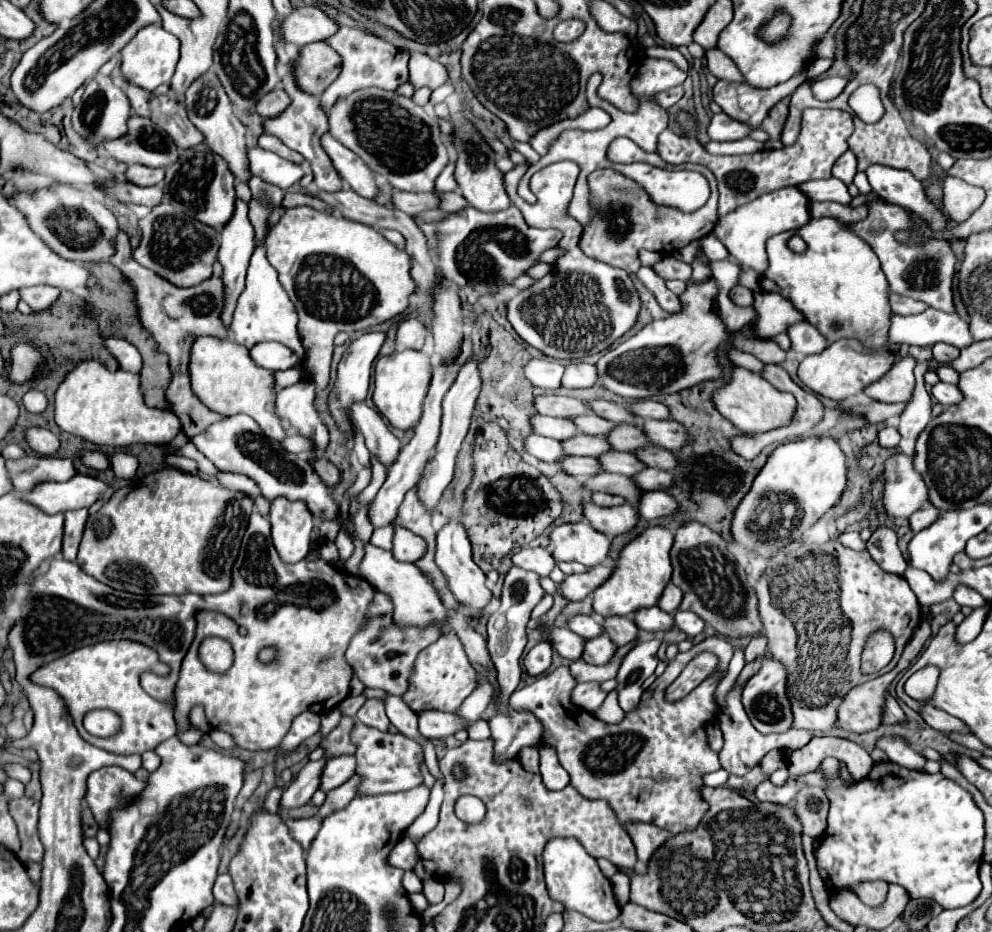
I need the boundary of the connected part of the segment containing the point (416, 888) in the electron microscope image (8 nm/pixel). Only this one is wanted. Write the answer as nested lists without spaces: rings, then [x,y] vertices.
[[[405,871],[402,883],[407,894],[421,892],[423,888],[422,880],[415,875],[414,871]]]

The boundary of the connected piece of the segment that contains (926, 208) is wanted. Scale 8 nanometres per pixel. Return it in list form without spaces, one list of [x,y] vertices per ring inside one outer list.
[[[871,165],[865,173],[871,189],[885,201],[909,209],[911,213],[921,217],[933,231],[945,231],[949,227],[949,217],[943,215],[941,207],[927,199],[923,183],[917,181],[909,171]]]

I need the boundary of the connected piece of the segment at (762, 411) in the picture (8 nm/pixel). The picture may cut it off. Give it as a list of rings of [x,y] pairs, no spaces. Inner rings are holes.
[[[737,367],[733,371],[731,381],[713,395],[713,403],[723,417],[727,417],[739,431],[745,431],[745,433],[765,433],[765,431],[773,431],[777,427],[789,425],[797,409],[797,401],[791,393],[783,393],[775,389],[759,373],[751,373],[743,367]]]

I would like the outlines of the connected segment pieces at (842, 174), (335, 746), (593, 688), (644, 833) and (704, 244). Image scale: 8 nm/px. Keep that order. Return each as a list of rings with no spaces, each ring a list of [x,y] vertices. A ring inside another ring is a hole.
[[[845,151],[833,165],[833,177],[841,179],[845,185],[851,185],[855,173],[857,173],[857,157],[853,155],[853,151]]]
[[[343,717],[341,723],[329,733],[327,739],[321,741],[321,745],[325,747],[325,755],[337,757],[343,753],[355,753],[355,745],[351,743],[351,727],[355,727],[357,717]]]
[[[579,683],[573,691],[573,701],[581,709],[597,711],[605,701],[607,693],[601,689],[601,683]]]
[[[639,823],[639,825],[631,825],[629,829],[629,835],[631,839],[635,839],[635,847],[637,847],[637,857],[639,857],[639,865],[637,867],[647,867],[651,855],[657,851],[659,845],[663,845],[671,835],[655,825],[645,825],[645,823]]]
[[[713,233],[709,237],[703,237],[701,239],[701,251],[703,251],[703,255],[709,261],[721,261],[721,259],[727,259],[729,257],[727,247]]]

